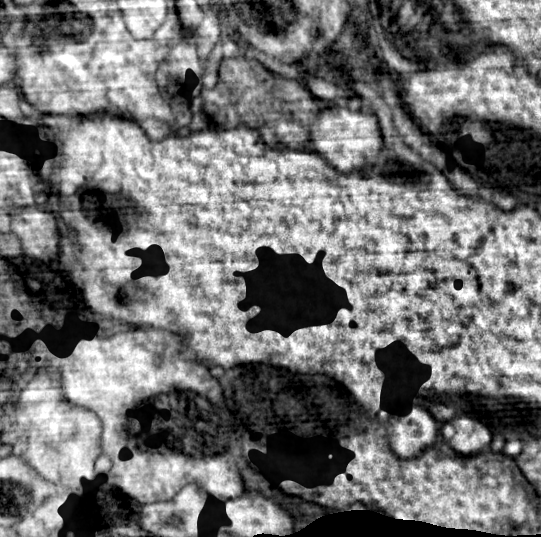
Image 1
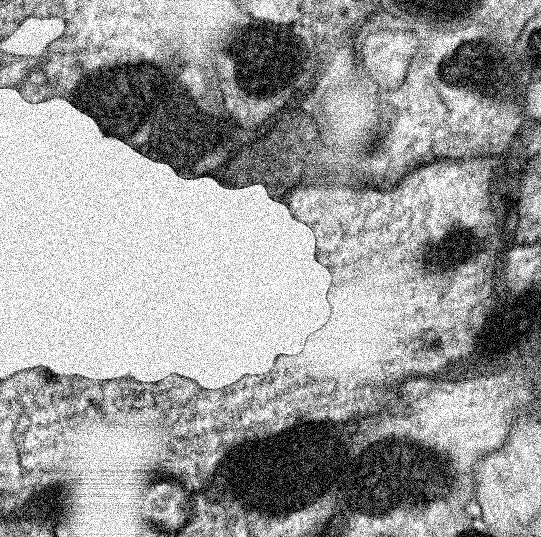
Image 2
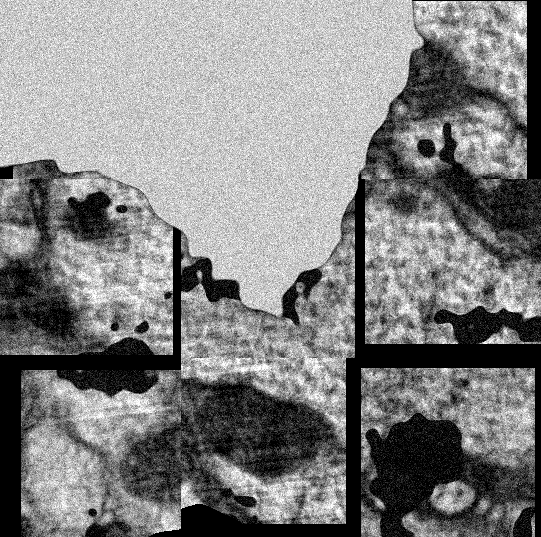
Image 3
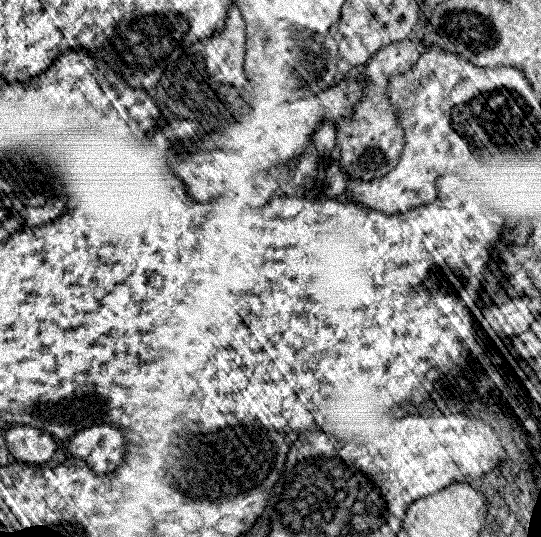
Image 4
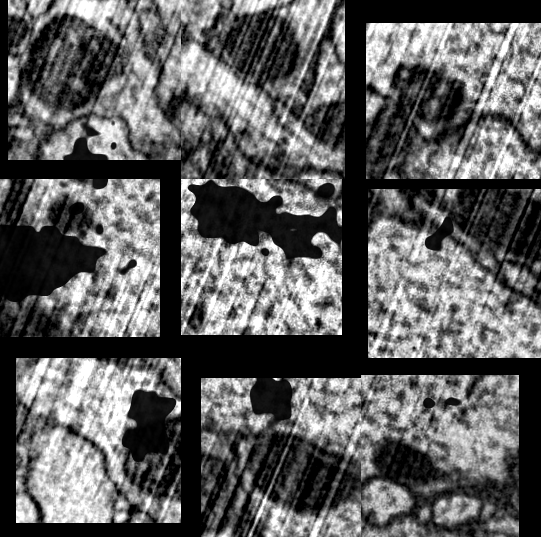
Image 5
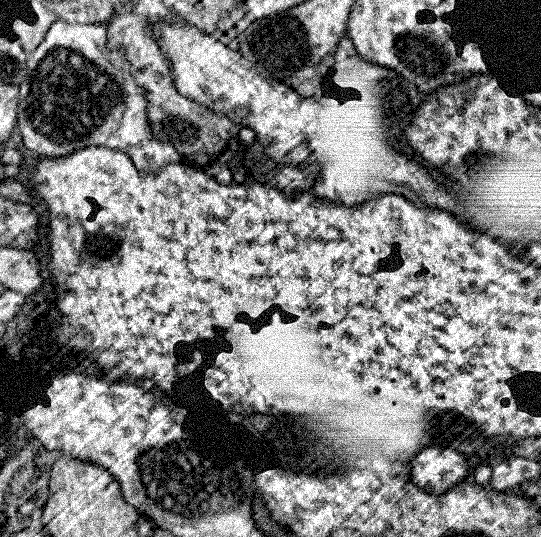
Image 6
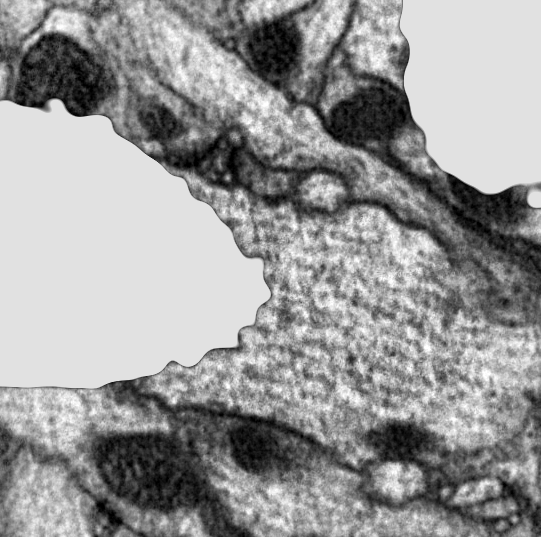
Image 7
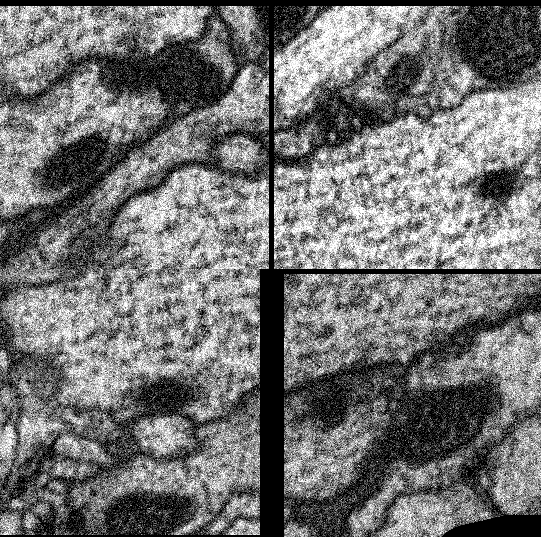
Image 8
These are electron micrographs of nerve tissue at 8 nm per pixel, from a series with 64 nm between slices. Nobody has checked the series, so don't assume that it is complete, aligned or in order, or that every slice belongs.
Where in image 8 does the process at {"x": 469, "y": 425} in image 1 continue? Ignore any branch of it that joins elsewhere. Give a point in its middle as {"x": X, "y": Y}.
{"x": 70, "y": 445}

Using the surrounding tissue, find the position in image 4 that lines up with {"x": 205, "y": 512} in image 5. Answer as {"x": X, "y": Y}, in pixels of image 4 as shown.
{"x": 314, "y": 515}

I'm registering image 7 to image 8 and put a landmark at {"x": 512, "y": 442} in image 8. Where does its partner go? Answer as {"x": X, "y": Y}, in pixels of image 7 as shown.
{"x": 69, "y": 489}

